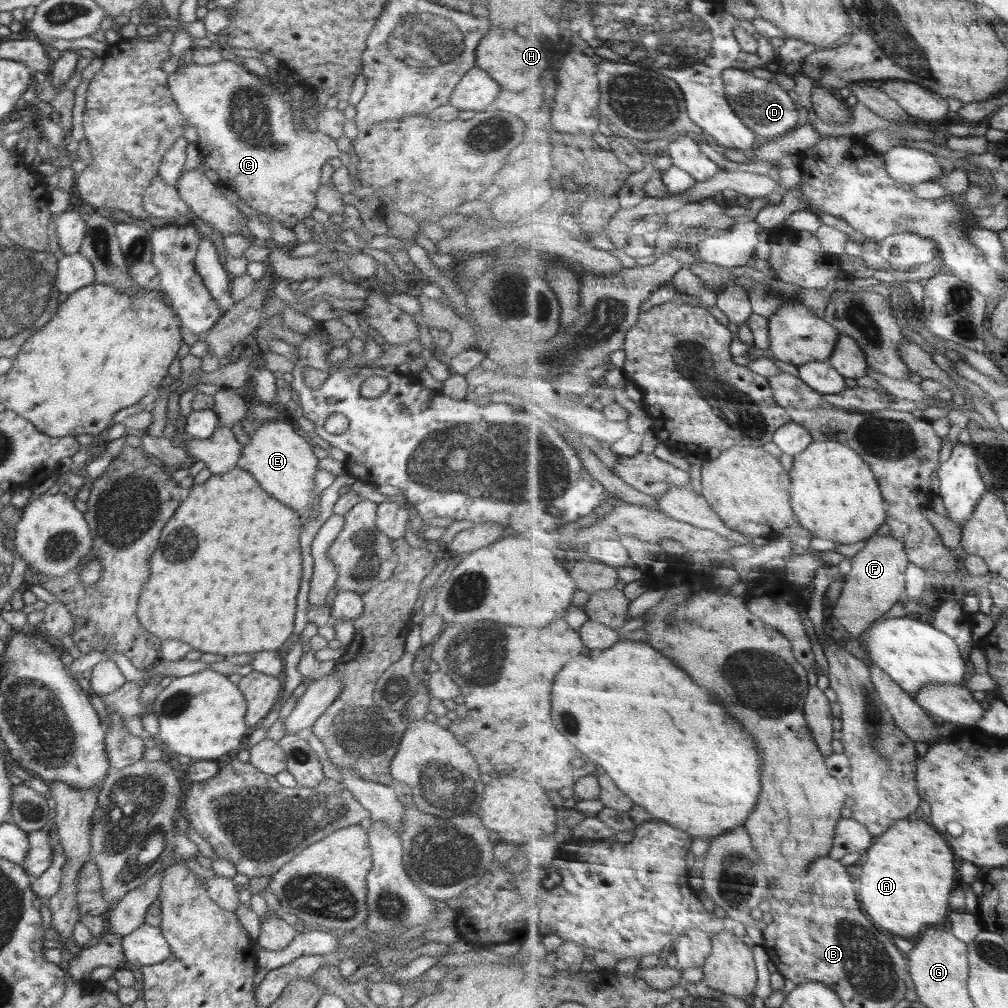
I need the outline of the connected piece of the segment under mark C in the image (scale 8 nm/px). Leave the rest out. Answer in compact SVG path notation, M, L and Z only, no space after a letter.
M226 54L225 57L213 65L201 65L198 63L192 63L189 59L180 63L177 71L168 74L168 86L172 95L172 98L176 101L180 112L185 116L184 126L190 125L196 128L198 135L198 147L200 149L200 155L202 156L206 165L212 169L212 171L218 174L219 182L224 184L224 190L232 190L238 194L240 199L248 205L250 208L258 211L259 213L265 213L270 217L274 217L278 223L281 223L286 229L294 229L296 224L303 222L304 219L310 217L310 213L317 208L316 192L321 186L321 173L322 167L326 161L330 161L333 158L341 159L344 163L349 163L348 154L341 152L337 148L337 142L330 136L324 134L324 132L309 131L307 125L301 129L297 129L297 124L294 123L294 112L290 107L290 102L286 101L286 94L280 93L278 87L275 84L270 83L268 80L255 75L253 72L248 71L242 65L242 63L230 54Z

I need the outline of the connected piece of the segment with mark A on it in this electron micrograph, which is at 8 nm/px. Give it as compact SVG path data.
M908 817L896 822L892 828L877 838L876 843L866 852L867 856L863 860L863 864L866 864L863 868L864 876L861 876L858 890L864 908L874 918L874 922L902 936L916 936L926 926L943 923L950 914L950 898L958 880L956 854L946 838L928 822Z

